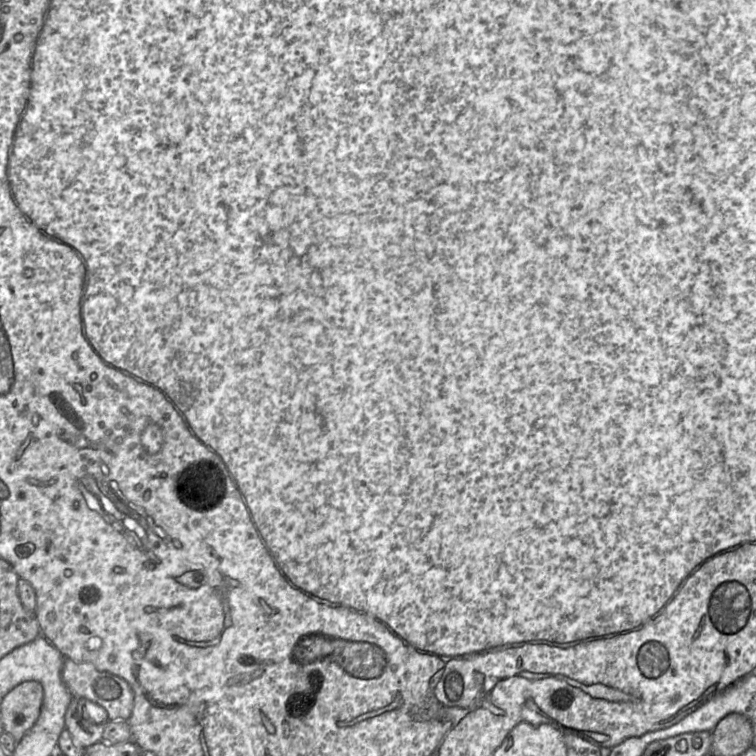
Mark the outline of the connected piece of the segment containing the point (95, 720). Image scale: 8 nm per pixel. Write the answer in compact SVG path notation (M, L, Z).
M72 697L65 713L65 729L83 748L103 741L102 734L108 721L107 711L102 706L80 697Z

